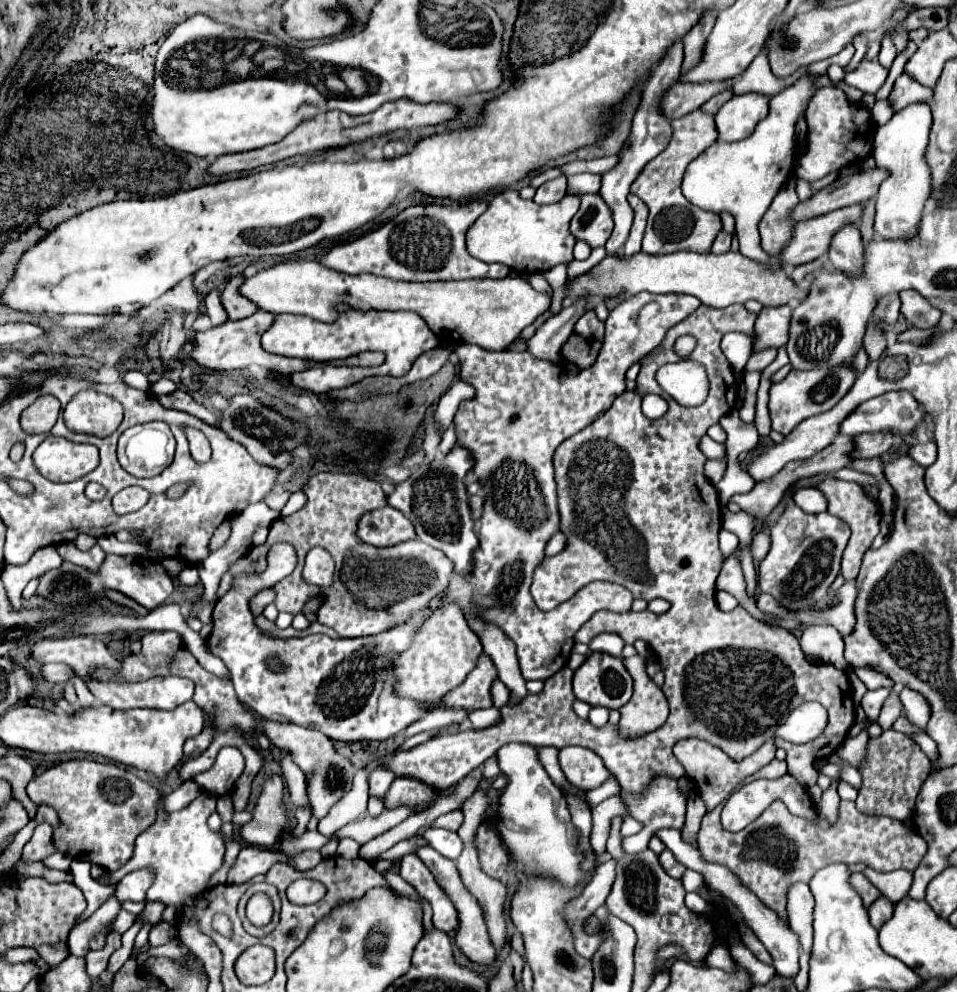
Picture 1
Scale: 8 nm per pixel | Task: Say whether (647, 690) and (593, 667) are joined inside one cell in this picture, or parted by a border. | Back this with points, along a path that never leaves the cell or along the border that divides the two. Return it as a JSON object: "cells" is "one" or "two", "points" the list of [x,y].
{"cells":"two","points":[[619,710],[631,700],[633,694],[633,680],[625,669],[622,658]]}

